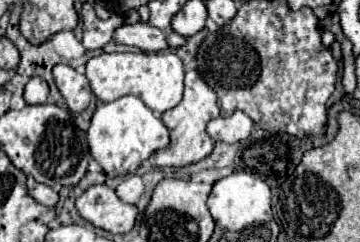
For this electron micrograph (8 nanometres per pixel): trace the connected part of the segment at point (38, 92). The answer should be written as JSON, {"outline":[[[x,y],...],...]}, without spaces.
{"outline":[[[30,78],[24,88],[24,100],[28,104],[44,104],[48,98],[48,84],[42,78]]]}

